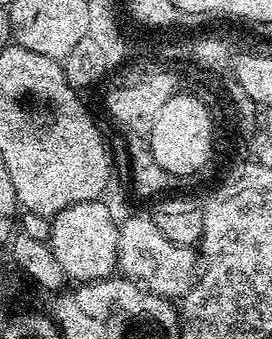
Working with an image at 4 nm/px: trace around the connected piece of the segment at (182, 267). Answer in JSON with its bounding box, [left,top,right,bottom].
[116,214,198,300]

